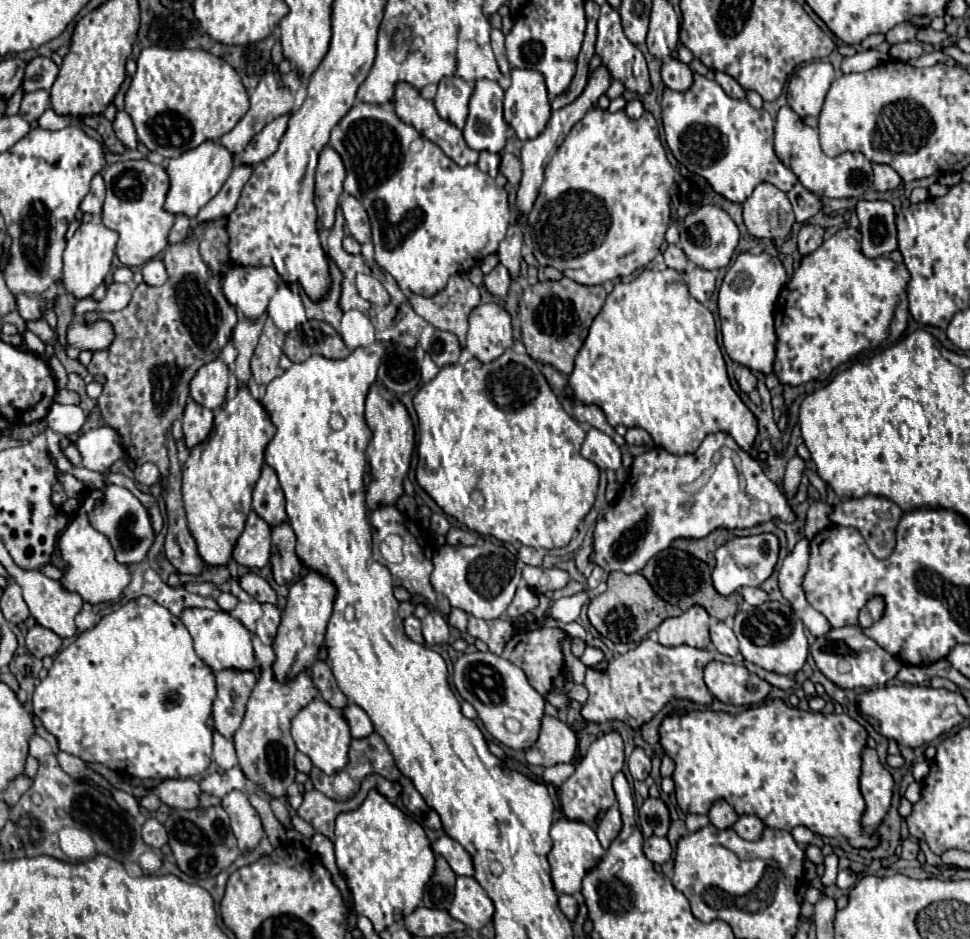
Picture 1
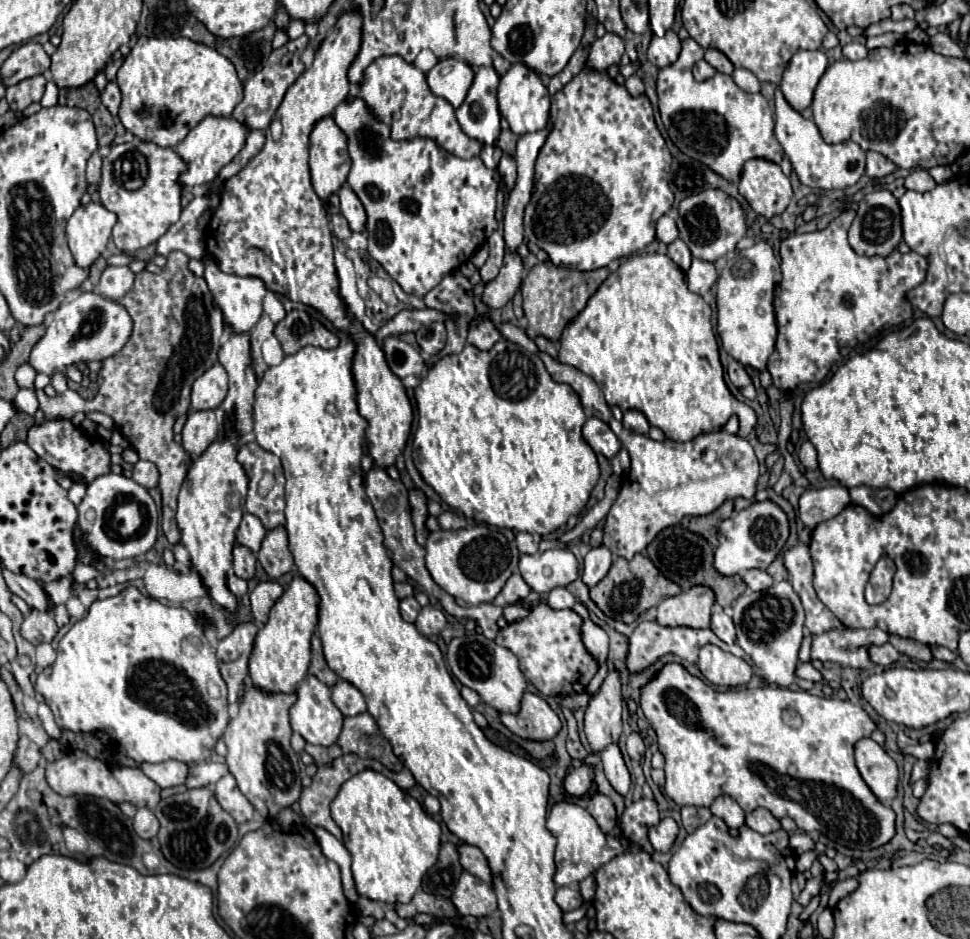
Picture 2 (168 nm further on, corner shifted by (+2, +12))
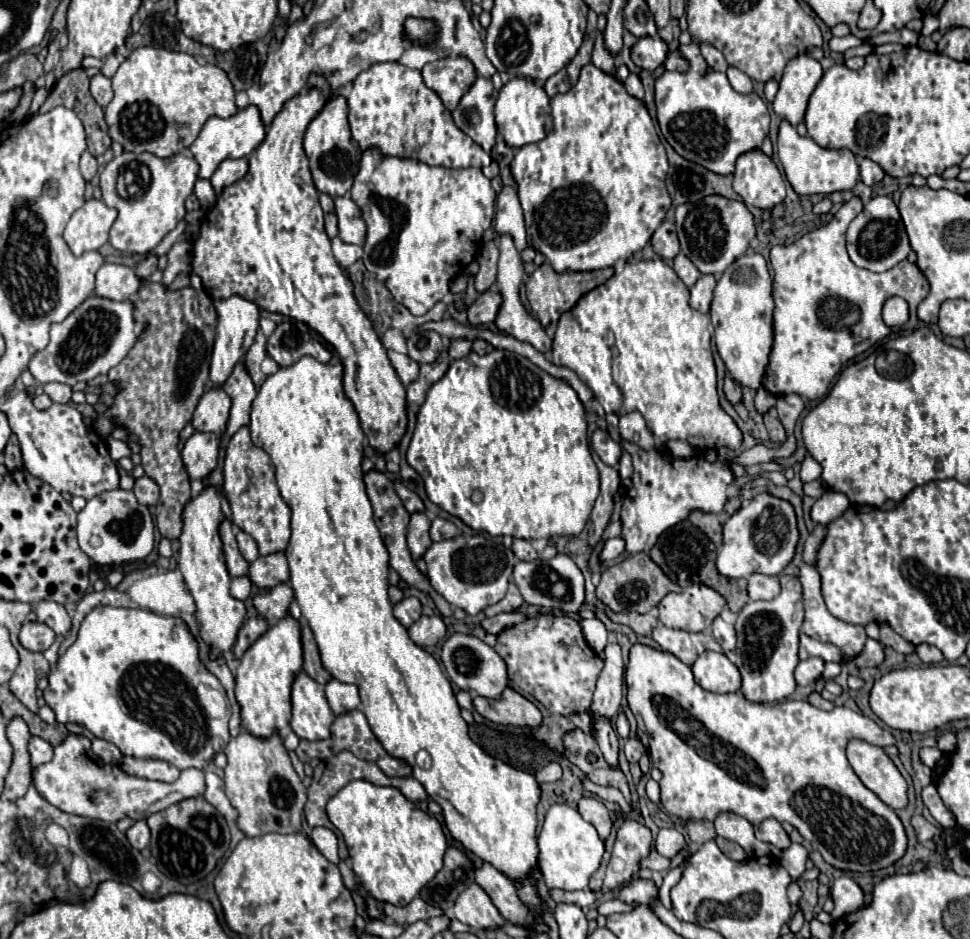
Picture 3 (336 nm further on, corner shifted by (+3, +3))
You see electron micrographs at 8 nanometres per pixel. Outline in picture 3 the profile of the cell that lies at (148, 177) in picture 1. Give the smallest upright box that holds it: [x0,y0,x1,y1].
[100,153,198,253]

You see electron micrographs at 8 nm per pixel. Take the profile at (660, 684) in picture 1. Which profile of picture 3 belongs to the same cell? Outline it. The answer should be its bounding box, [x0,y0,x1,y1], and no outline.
[652,625,722,665]

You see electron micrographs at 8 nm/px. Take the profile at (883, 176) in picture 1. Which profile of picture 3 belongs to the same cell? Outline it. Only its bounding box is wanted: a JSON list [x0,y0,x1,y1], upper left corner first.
[860,159,884,185]

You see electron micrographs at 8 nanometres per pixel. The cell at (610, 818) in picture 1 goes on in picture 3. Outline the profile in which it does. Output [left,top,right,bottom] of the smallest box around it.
[578,797,612,839]

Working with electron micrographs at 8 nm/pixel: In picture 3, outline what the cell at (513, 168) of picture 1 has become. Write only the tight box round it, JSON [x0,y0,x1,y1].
[494,187,528,252]

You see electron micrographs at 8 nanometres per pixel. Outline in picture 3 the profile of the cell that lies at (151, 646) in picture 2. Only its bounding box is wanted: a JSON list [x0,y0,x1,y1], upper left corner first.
[44,607,230,769]

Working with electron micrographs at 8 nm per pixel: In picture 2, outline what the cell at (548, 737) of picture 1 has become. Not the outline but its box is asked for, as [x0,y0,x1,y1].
[501,692,561,742]

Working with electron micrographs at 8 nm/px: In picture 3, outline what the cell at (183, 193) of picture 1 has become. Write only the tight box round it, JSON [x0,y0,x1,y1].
[190,105,266,179]

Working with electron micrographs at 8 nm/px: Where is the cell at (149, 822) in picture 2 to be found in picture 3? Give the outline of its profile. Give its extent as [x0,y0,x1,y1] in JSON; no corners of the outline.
[126,821,150,849]

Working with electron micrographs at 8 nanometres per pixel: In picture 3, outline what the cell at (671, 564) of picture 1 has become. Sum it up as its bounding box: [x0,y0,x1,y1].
[650,521,748,611]

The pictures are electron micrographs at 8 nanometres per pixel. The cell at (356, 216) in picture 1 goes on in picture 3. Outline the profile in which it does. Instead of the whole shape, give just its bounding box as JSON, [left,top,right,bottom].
[336,195,366,245]

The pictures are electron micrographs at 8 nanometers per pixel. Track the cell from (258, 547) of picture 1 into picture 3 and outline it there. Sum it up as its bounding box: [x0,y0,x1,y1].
[236,531,258,563]

